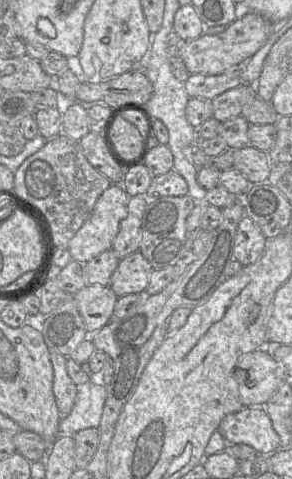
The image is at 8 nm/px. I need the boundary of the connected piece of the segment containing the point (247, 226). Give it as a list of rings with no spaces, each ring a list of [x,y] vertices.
[[[247,215],[240,220],[235,242],[234,258],[243,266],[254,263],[263,253],[267,238],[259,226]]]

